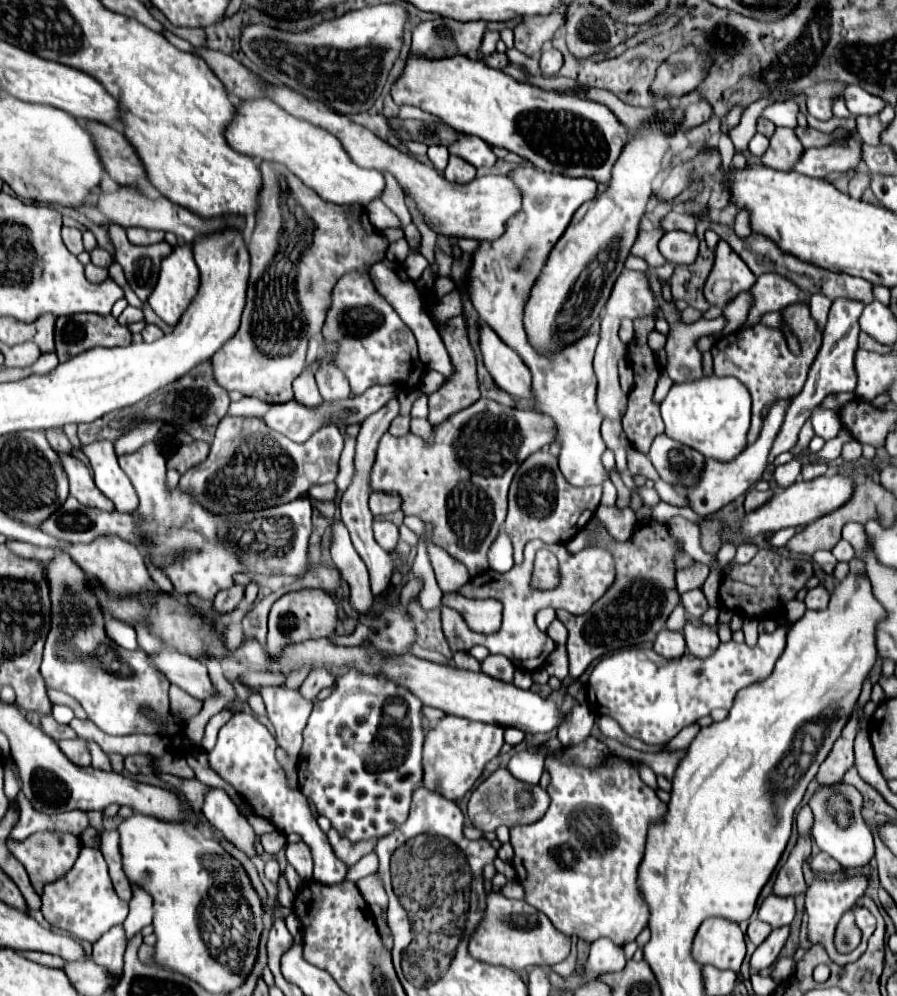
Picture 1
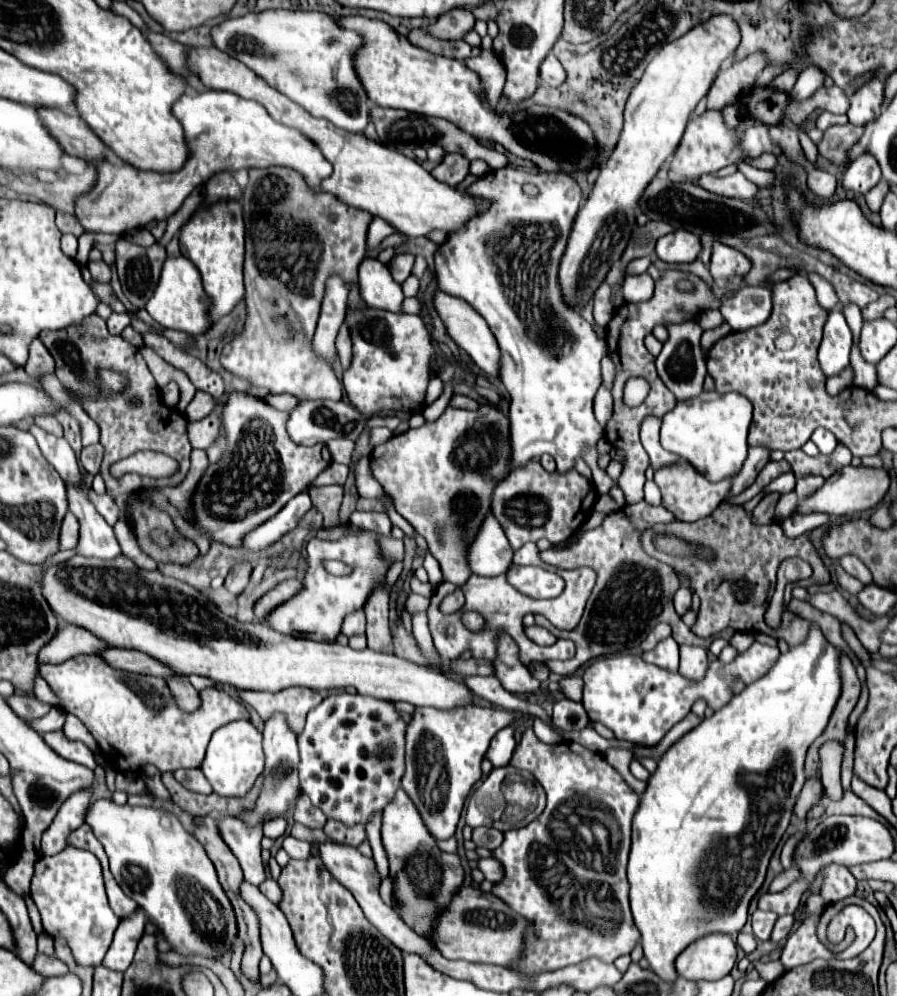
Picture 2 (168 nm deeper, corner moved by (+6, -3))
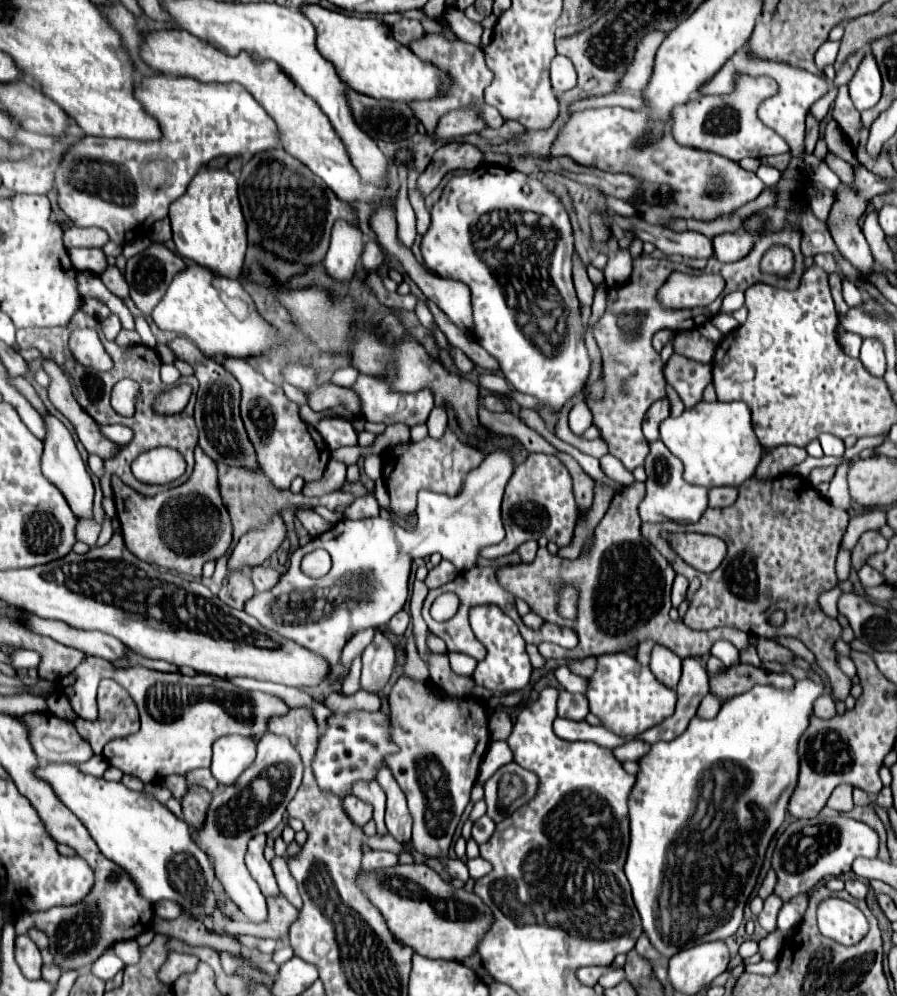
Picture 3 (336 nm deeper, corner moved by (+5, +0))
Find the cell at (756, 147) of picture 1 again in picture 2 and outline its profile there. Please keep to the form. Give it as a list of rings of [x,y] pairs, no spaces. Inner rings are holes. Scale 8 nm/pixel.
[[[706,109],[704,113],[700,113],[698,117],[688,121],[684,137],[682,137],[682,141],[680,141],[672,161],[670,161],[668,177],[672,181],[694,181],[706,173],[716,173],[726,165],[740,163],[744,159],[760,157],[762,153],[774,153],[776,157],[780,155],[780,151],[776,151],[776,147],[772,147],[772,139],[768,139],[768,127],[766,125],[748,127],[748,131],[744,131],[738,137],[736,129],[730,129],[724,125],[722,111]]]

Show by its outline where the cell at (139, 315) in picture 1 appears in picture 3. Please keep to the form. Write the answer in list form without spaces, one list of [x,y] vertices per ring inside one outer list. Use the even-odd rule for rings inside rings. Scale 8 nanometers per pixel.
[[[111,314],[109,318],[105,318],[105,320],[101,322],[101,326],[103,326],[103,334],[105,334],[107,340],[115,340],[117,334],[121,332],[121,320],[119,320],[119,316],[115,316],[115,314]]]

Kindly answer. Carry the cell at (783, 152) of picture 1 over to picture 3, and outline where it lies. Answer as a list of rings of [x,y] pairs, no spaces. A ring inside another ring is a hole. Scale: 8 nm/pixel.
[[[834,86],[823,98],[812,105],[810,112],[818,121],[822,121],[828,114],[832,103],[835,101],[837,93],[838,88]]]

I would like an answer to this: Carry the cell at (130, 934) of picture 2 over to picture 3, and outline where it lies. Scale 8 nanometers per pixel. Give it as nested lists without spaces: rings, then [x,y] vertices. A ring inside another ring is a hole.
[[[107,950],[103,956],[99,956],[95,962],[93,962],[93,974],[101,980],[111,980],[117,972],[121,972],[125,968],[123,960],[119,956],[115,956],[113,950]]]

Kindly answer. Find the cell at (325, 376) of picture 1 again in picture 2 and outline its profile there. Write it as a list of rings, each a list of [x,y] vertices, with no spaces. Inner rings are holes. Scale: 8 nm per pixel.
[[[338,275],[328,279],[326,293],[322,299],[322,311],[314,335],[314,351],[322,355],[328,363],[334,363],[336,359],[334,341],[346,317],[346,297],[348,297],[348,285]]]

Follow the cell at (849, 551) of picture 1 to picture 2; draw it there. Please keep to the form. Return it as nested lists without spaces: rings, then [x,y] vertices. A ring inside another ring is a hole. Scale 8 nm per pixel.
[[[846,555],[846,557],[840,559],[840,565],[842,565],[842,569],[844,569],[848,575],[860,579],[862,583],[866,583],[866,585],[872,583],[872,573],[868,571],[868,567],[866,567],[858,557],[854,557],[854,555]]]

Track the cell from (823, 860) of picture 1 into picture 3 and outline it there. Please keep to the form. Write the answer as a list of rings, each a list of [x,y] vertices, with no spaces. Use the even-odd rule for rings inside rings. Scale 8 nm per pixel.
[[[847,880],[845,882],[845,890],[851,894],[851,896],[855,896],[855,898],[865,898],[867,896],[867,884],[865,882],[861,882],[861,880]]]

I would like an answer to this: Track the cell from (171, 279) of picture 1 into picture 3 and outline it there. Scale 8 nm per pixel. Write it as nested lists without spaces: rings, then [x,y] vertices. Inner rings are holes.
[[[193,262],[187,264],[181,272],[177,272],[173,276],[165,296],[153,308],[151,316],[153,316],[153,322],[161,330],[187,336],[191,342],[195,342],[199,346],[201,352],[211,354],[211,356],[213,354],[229,354],[229,356],[235,356],[235,358],[251,356],[251,354],[263,352],[265,348],[269,348],[277,340],[277,332],[257,314],[257,310],[253,306],[253,300],[241,288],[239,280],[213,280],[213,276],[209,276],[207,268],[201,268],[199,264],[193,264]]]

